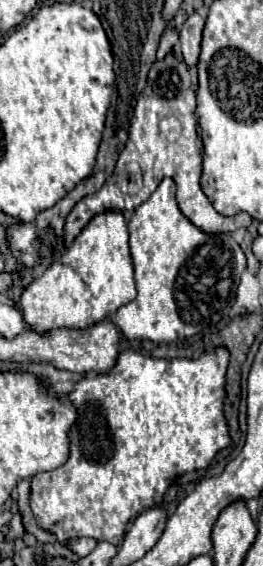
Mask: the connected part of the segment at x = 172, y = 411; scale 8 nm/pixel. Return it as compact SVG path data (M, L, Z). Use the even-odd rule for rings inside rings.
M217 348L201 358L154 358L135 350L119 354L109 374L85 376L77 382L67 400L77 410L77 420L69 430L69 460L31 480L31 510L43 528L57 534L63 544L67 538L95 538L119 546L125 538L127 524L141 512L157 506L167 486L177 474L207 468L211 458L231 444L223 416L225 370L229 352Z

